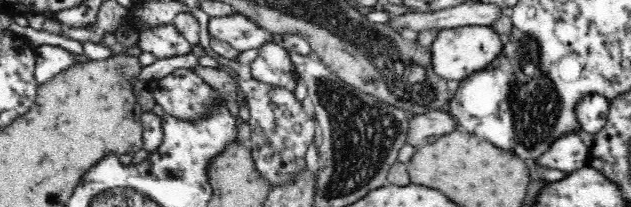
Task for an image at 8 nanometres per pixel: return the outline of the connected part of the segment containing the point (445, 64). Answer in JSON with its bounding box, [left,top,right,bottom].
[417,25,502,82]

